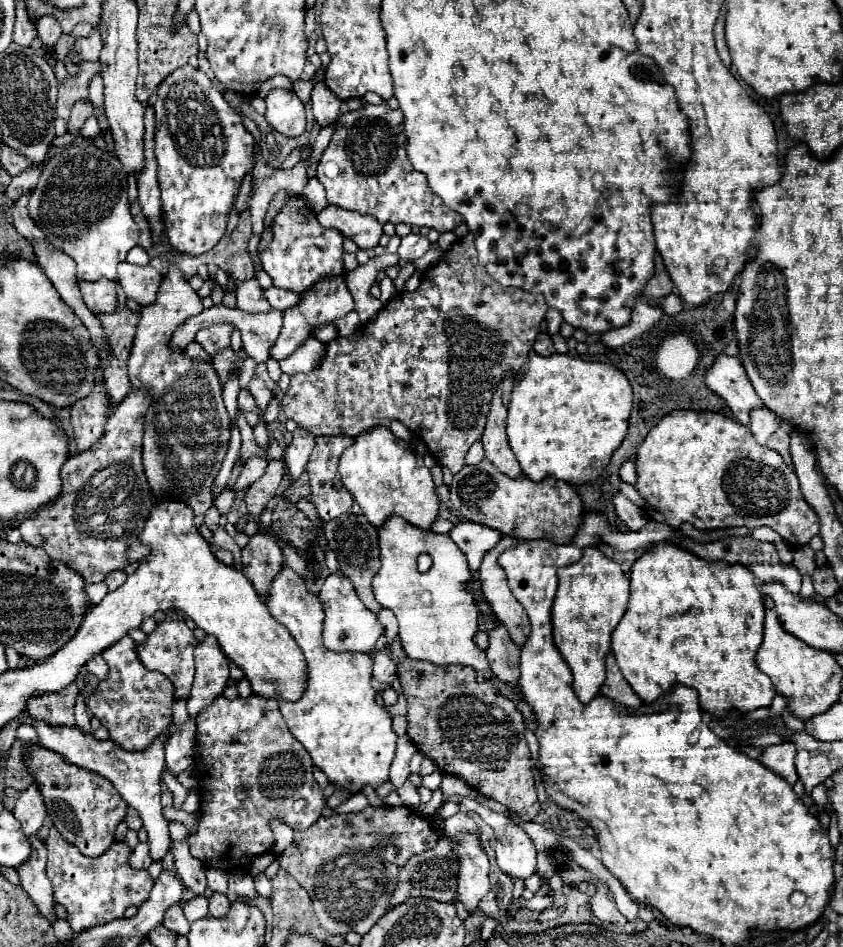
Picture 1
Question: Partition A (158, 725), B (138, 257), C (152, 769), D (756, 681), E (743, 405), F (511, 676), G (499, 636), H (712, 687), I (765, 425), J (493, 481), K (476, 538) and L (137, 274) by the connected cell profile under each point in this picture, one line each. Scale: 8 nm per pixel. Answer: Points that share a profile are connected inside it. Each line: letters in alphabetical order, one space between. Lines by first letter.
A
B
C
D H
E
F G
I
J
K
L

